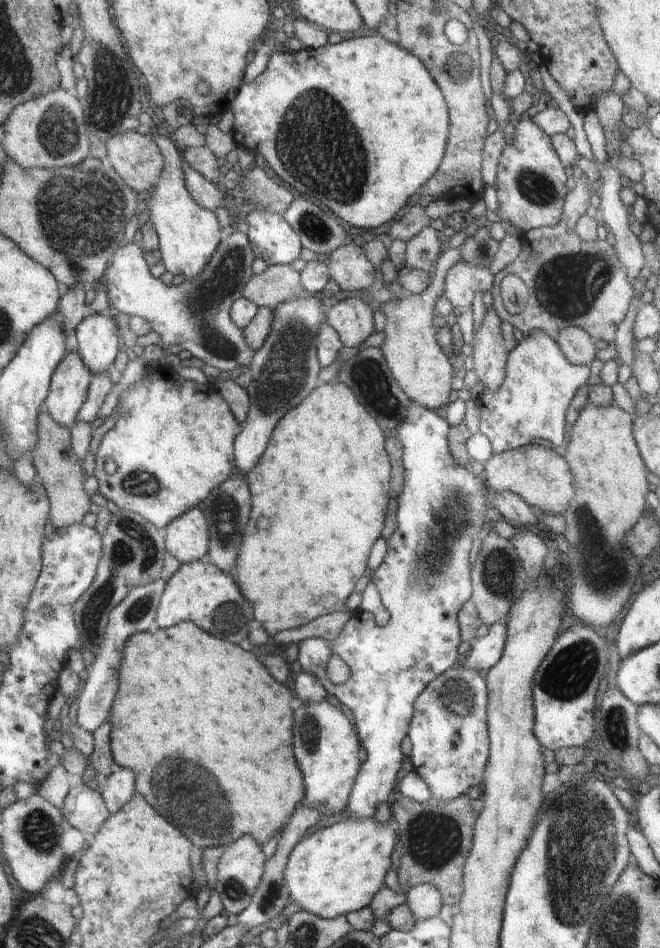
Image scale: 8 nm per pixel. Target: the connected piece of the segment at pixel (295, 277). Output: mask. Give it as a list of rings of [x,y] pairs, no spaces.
[[[268,265],[266,270],[246,282],[243,297],[257,307],[274,308],[291,298],[312,295],[300,282],[300,273],[290,265]]]

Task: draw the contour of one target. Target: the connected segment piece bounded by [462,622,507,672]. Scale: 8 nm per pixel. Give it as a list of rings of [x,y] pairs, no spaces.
[[[497,622],[490,625],[486,636],[477,638],[466,653],[466,660],[462,666],[470,670],[480,671],[492,668],[503,653],[507,637],[506,623]]]

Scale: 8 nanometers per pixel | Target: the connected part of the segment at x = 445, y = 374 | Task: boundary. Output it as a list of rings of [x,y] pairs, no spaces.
[[[446,249],[444,254],[440,253],[436,262],[436,270],[432,273],[429,287],[419,295],[410,295],[398,298],[398,300],[388,301],[382,304],[381,311],[385,314],[386,324],[384,332],[386,340],[380,350],[383,352],[388,368],[400,385],[400,388],[405,392],[405,395],[412,403],[425,409],[438,412],[438,408],[442,408],[450,402],[448,394],[450,394],[450,382],[452,382],[452,366],[446,358],[446,353],[440,350],[441,346],[436,344],[434,338],[434,328],[432,328],[432,308],[436,304],[437,299],[443,294],[445,283],[445,270],[452,268],[455,264],[461,261],[462,255],[460,249]]]

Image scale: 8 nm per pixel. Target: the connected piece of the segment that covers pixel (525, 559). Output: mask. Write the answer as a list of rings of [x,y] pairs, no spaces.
[[[524,527],[518,528],[518,533],[509,539],[518,553],[521,565],[526,568],[528,576],[533,581],[542,577],[546,573],[544,562],[546,562],[546,554],[548,554],[544,541]]]

